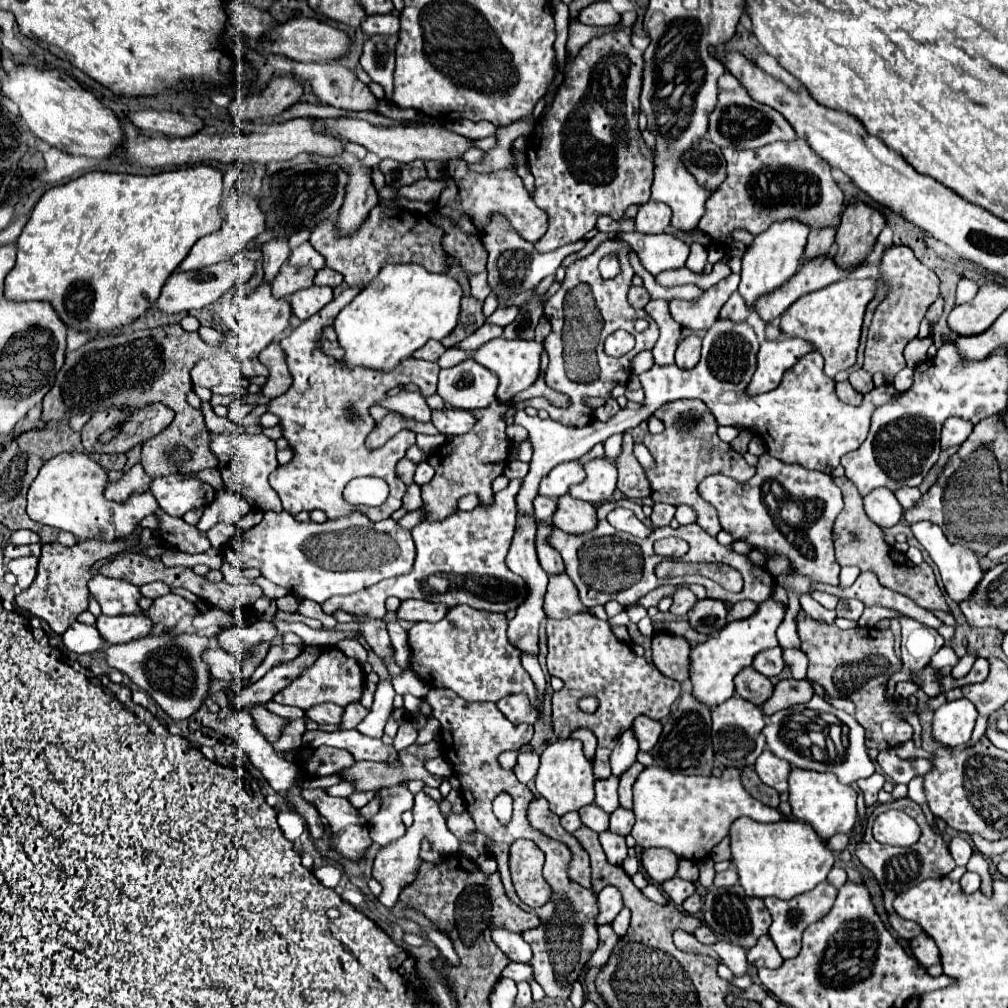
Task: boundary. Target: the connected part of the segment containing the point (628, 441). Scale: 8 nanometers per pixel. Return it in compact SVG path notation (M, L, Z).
M629 433L623 435L623 445L621 445L621 455L615 461L619 469L619 491L627 499L643 499L651 495L651 487L647 479L643 479L643 467L633 455L633 437Z

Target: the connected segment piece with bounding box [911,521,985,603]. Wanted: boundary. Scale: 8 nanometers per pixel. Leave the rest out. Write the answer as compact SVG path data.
M919 521L919 523L913 523L911 525L911 531L915 535L915 539L925 547L925 551L931 555L933 563L939 567L939 573L941 573L941 581L943 581L943 587L947 591L947 595L955 601L955 603L961 603L961 601L969 601L971 595L975 593L979 581L983 579L985 575L985 569L981 567L979 563L979 555L969 549L969 547L963 547L963 545L953 545L947 541L945 533L929 523L929 521Z

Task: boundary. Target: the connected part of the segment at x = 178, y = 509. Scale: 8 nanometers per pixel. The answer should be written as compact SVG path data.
M189 475L155 477L151 483L159 507L173 517L183 517L189 509L203 509L213 501L213 487Z

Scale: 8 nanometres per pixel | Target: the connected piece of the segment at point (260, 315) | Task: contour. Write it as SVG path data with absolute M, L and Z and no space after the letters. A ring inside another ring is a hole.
M261 283L255 291L251 291L249 295L245 295L239 305L237 305L237 313L235 319L241 325L241 335L237 339L236 357L241 365L241 371L245 377L253 377L253 375L265 375L267 367L263 367L263 363L259 361L259 353L277 337L283 335L283 331L289 327L289 317L291 317L291 305L285 299L277 299L271 293L271 285L269 283Z

